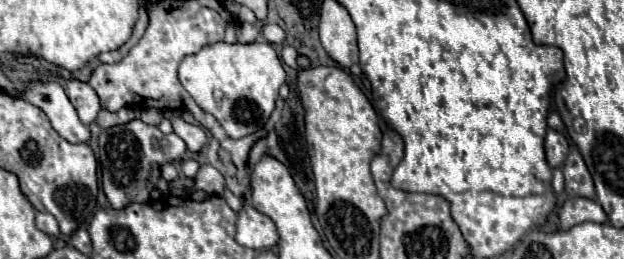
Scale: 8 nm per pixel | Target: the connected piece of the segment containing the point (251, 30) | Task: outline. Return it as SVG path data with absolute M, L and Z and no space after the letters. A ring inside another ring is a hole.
M243 22L237 26L237 39L241 43L253 43L259 35L258 29L250 23Z

